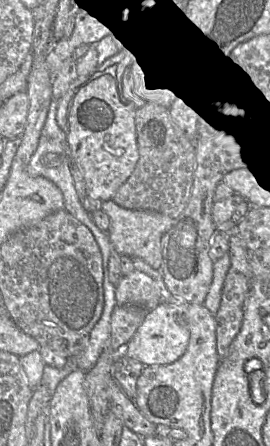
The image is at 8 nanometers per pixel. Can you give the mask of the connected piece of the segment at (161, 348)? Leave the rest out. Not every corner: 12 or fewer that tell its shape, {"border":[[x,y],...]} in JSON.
{"border":[[177,304],[147,315],[123,354],[168,365],[187,351]]}

